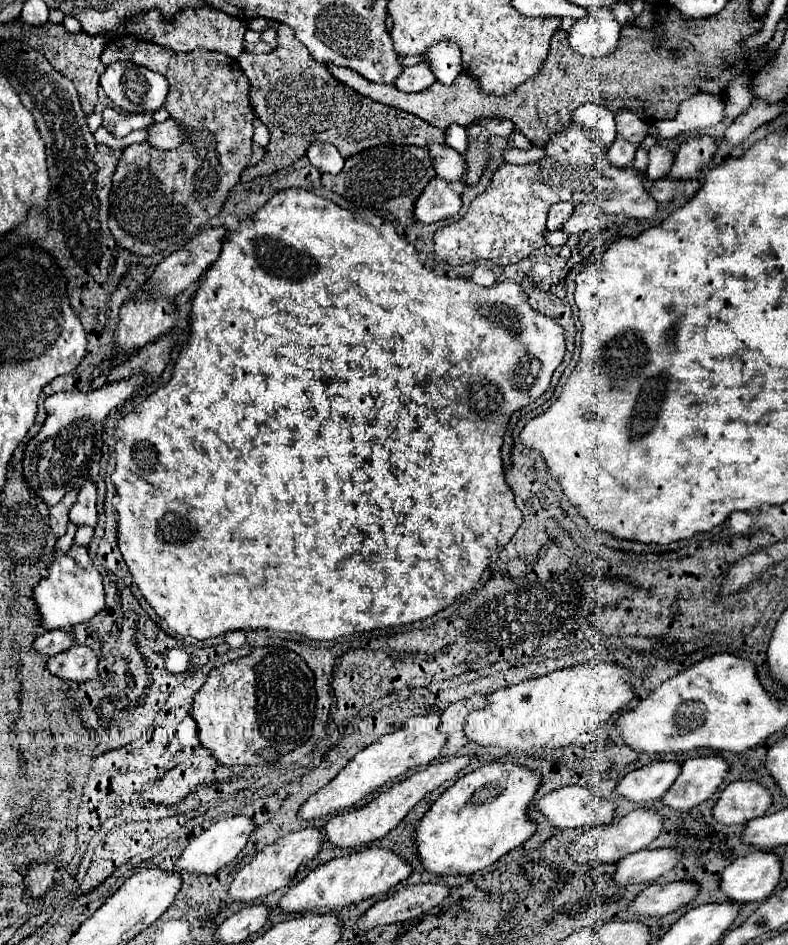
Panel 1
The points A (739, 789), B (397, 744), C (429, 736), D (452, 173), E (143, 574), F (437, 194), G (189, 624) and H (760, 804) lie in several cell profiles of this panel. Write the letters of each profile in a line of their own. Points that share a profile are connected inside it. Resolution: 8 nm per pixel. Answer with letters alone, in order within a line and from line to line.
A H
B C
D
E G
F

